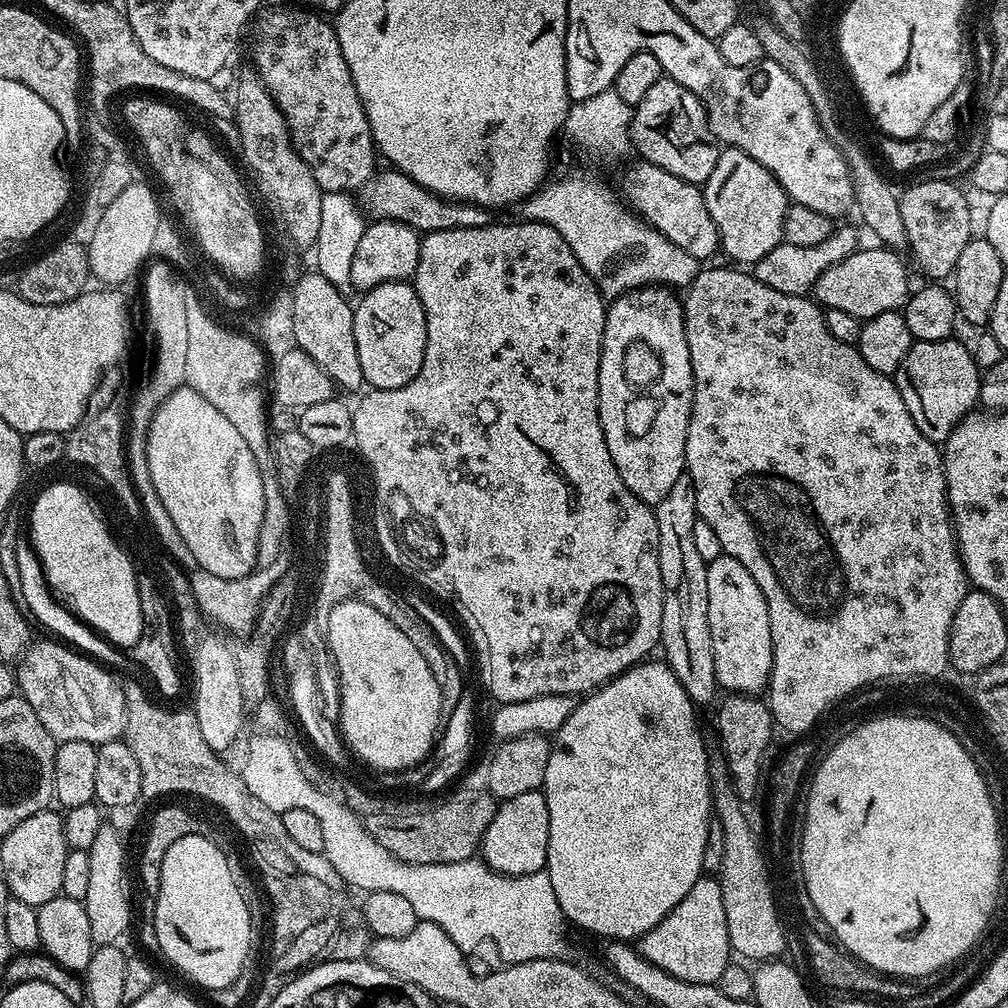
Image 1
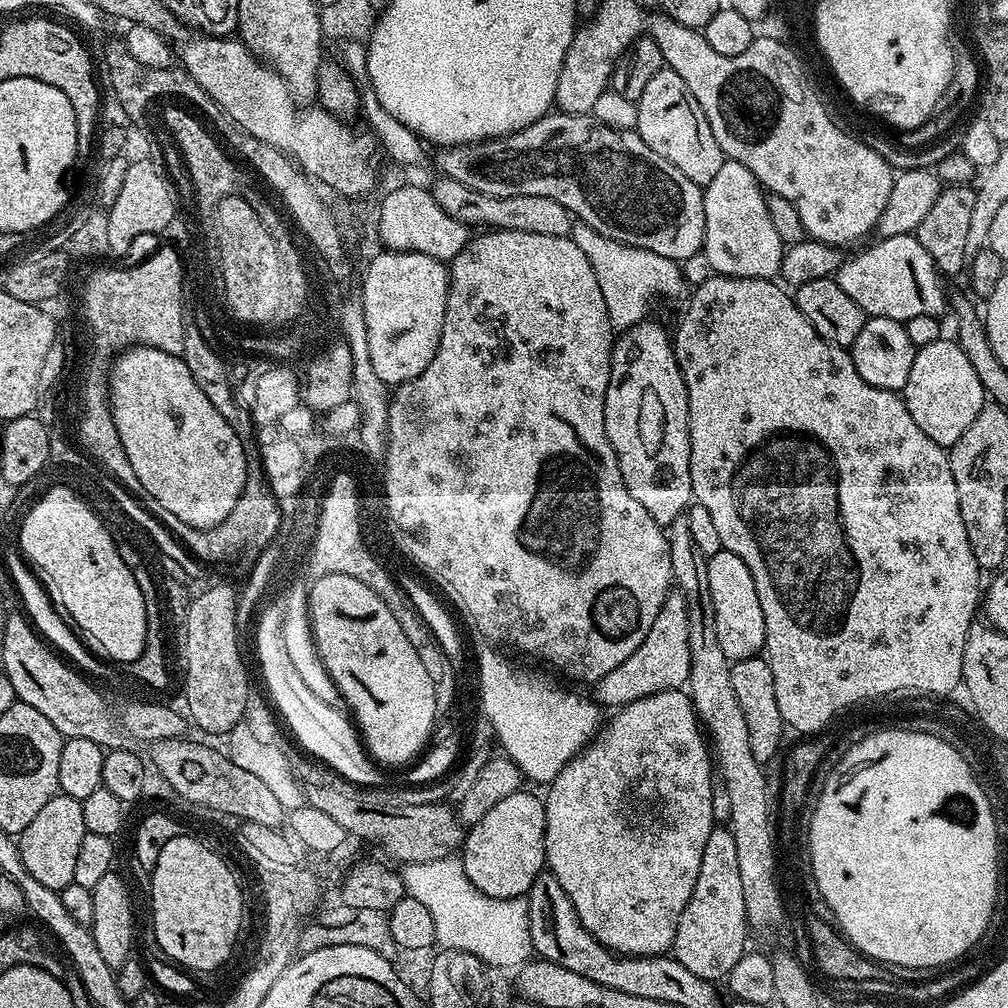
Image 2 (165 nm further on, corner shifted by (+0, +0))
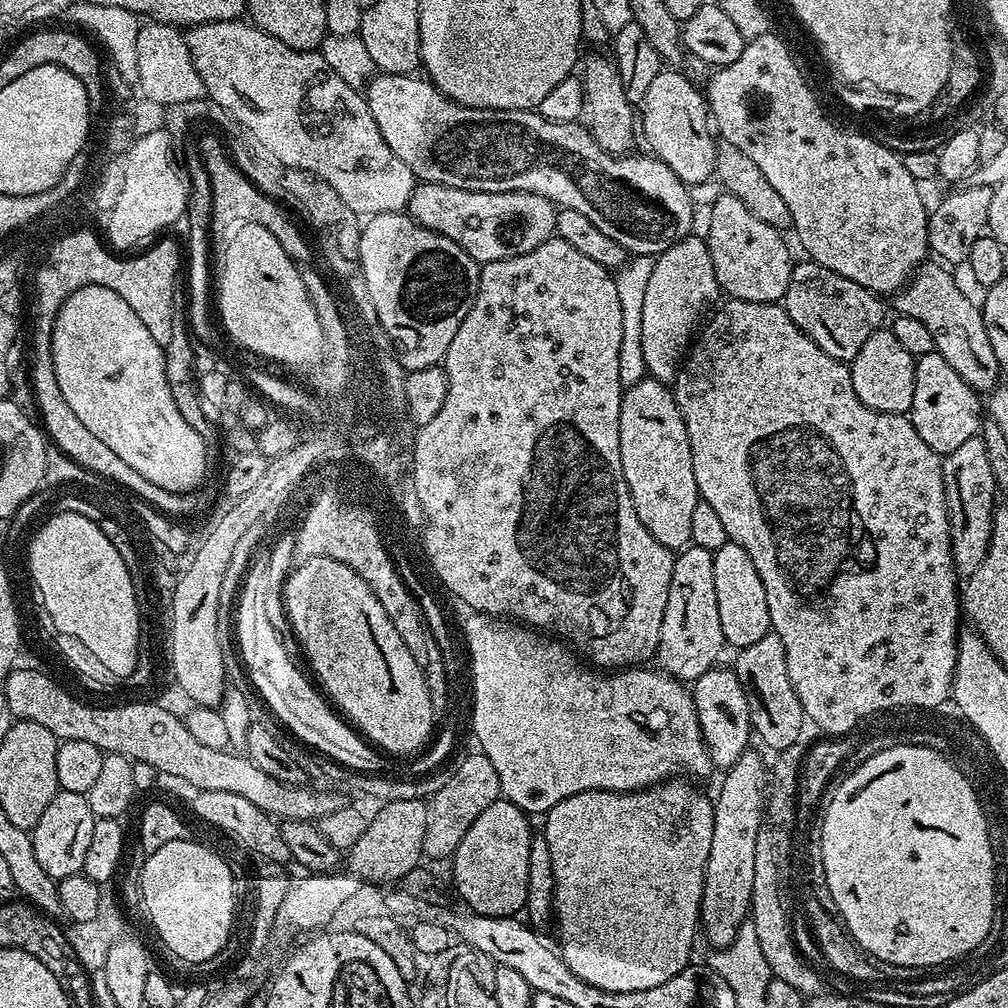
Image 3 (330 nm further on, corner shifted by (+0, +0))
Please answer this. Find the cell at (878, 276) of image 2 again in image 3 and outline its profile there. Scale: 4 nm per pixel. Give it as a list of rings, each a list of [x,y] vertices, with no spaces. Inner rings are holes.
[[[922,263],[908,283],[900,291],[895,293],[895,311],[902,316],[918,318],[918,322],[922,322],[922,326],[926,326],[926,330],[930,330],[930,338],[934,338],[935,351],[940,352],[942,358],[946,358],[946,362],[950,362],[950,366],[954,366],[954,370],[961,376],[962,382],[966,382],[966,386],[973,388],[977,394],[988,394],[994,387],[1001,383],[1002,373],[998,358],[994,358],[994,346],[990,346],[990,334],[986,334],[986,322],[984,321],[981,305],[977,301],[975,304],[956,285],[955,278],[948,273],[951,271],[943,263],[930,263]]]

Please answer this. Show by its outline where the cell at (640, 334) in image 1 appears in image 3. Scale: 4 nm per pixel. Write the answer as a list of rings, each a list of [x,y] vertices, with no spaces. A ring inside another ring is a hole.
[[[645,378],[632,388],[623,389],[620,398],[620,421],[618,422],[618,446],[622,454],[622,474],[634,502],[642,526],[662,542],[662,546],[673,550],[683,550],[693,543],[692,527],[696,524],[696,504],[701,503],[698,482],[694,482],[694,458],[690,450],[690,438],[686,422],[671,387],[659,380]]]

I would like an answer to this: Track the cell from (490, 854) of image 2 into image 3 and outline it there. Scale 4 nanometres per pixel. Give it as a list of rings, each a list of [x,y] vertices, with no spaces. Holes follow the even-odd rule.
[[[498,799],[466,830],[466,838],[451,857],[456,888],[471,911],[483,916],[516,916],[526,902],[526,870],[530,866],[530,842],[534,829],[528,825],[529,813],[509,800]]]

